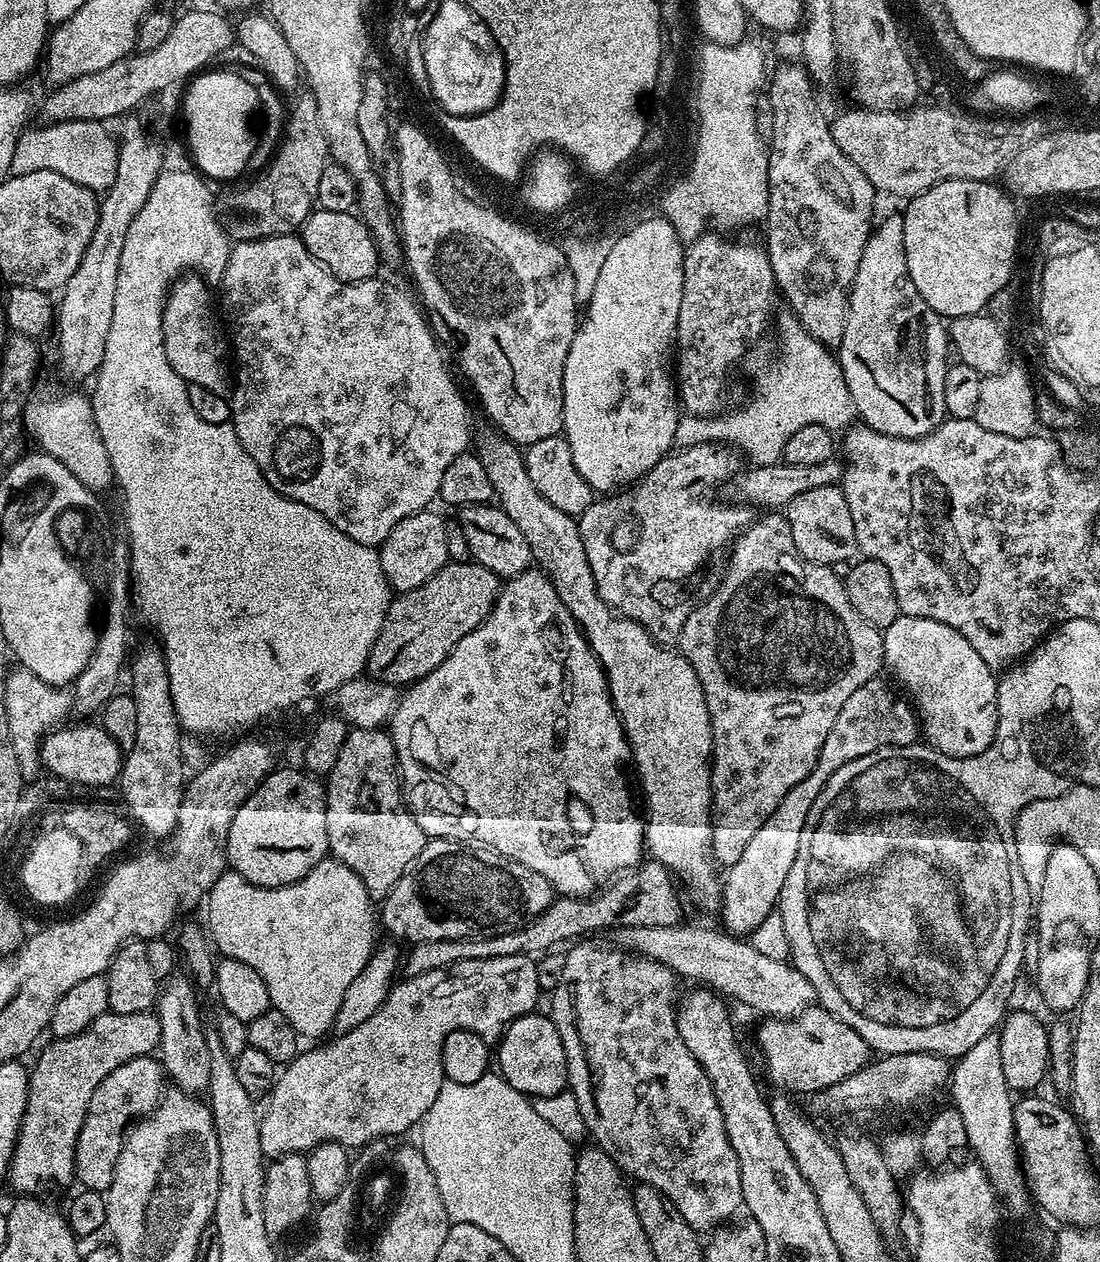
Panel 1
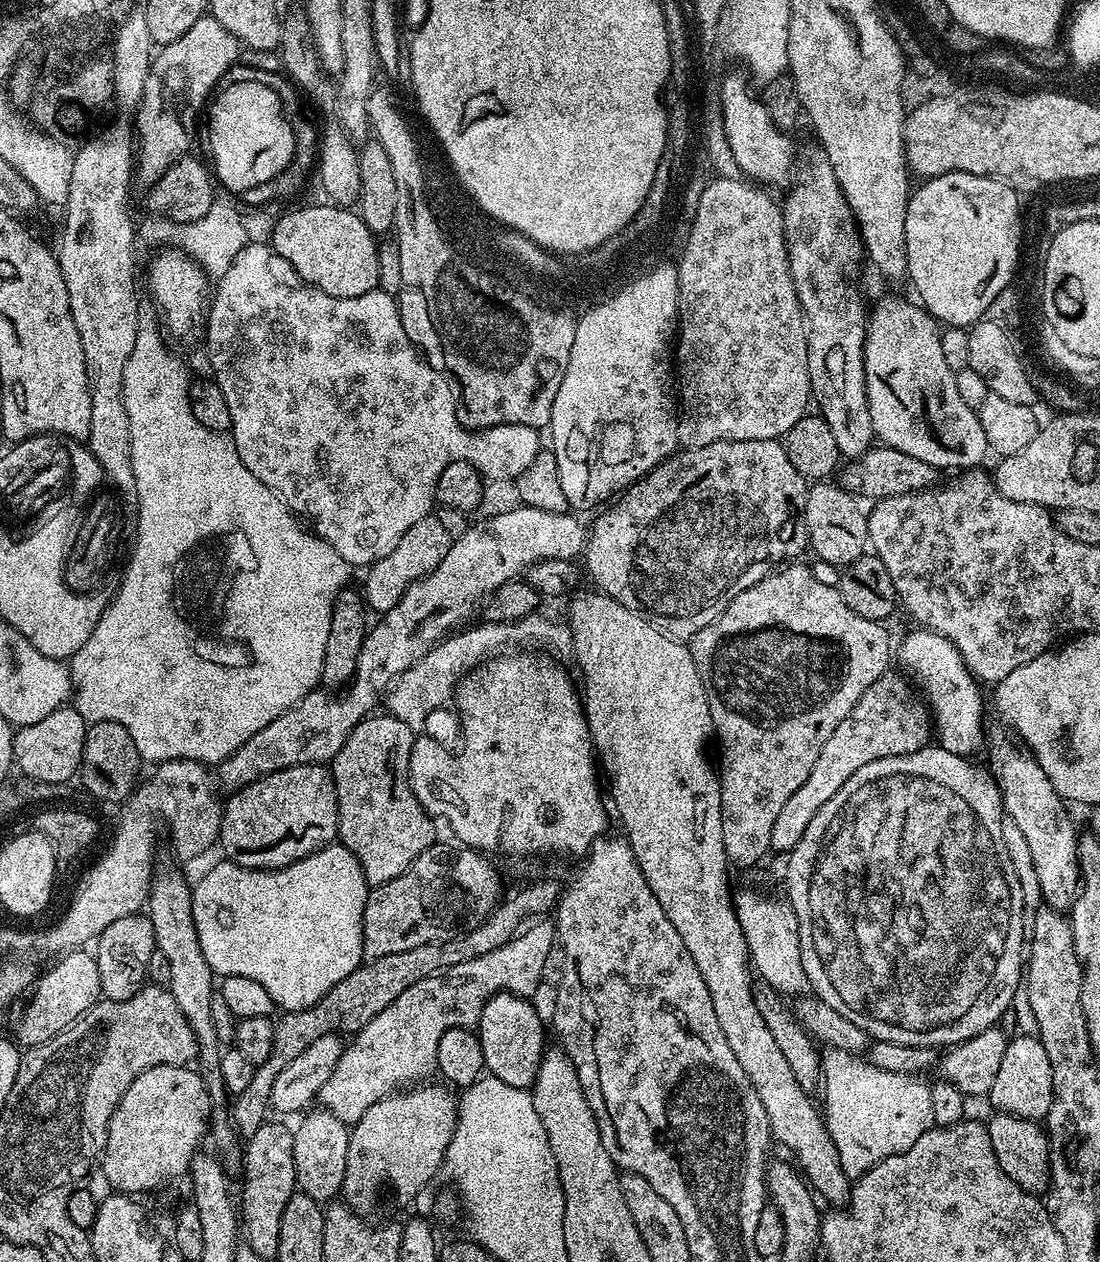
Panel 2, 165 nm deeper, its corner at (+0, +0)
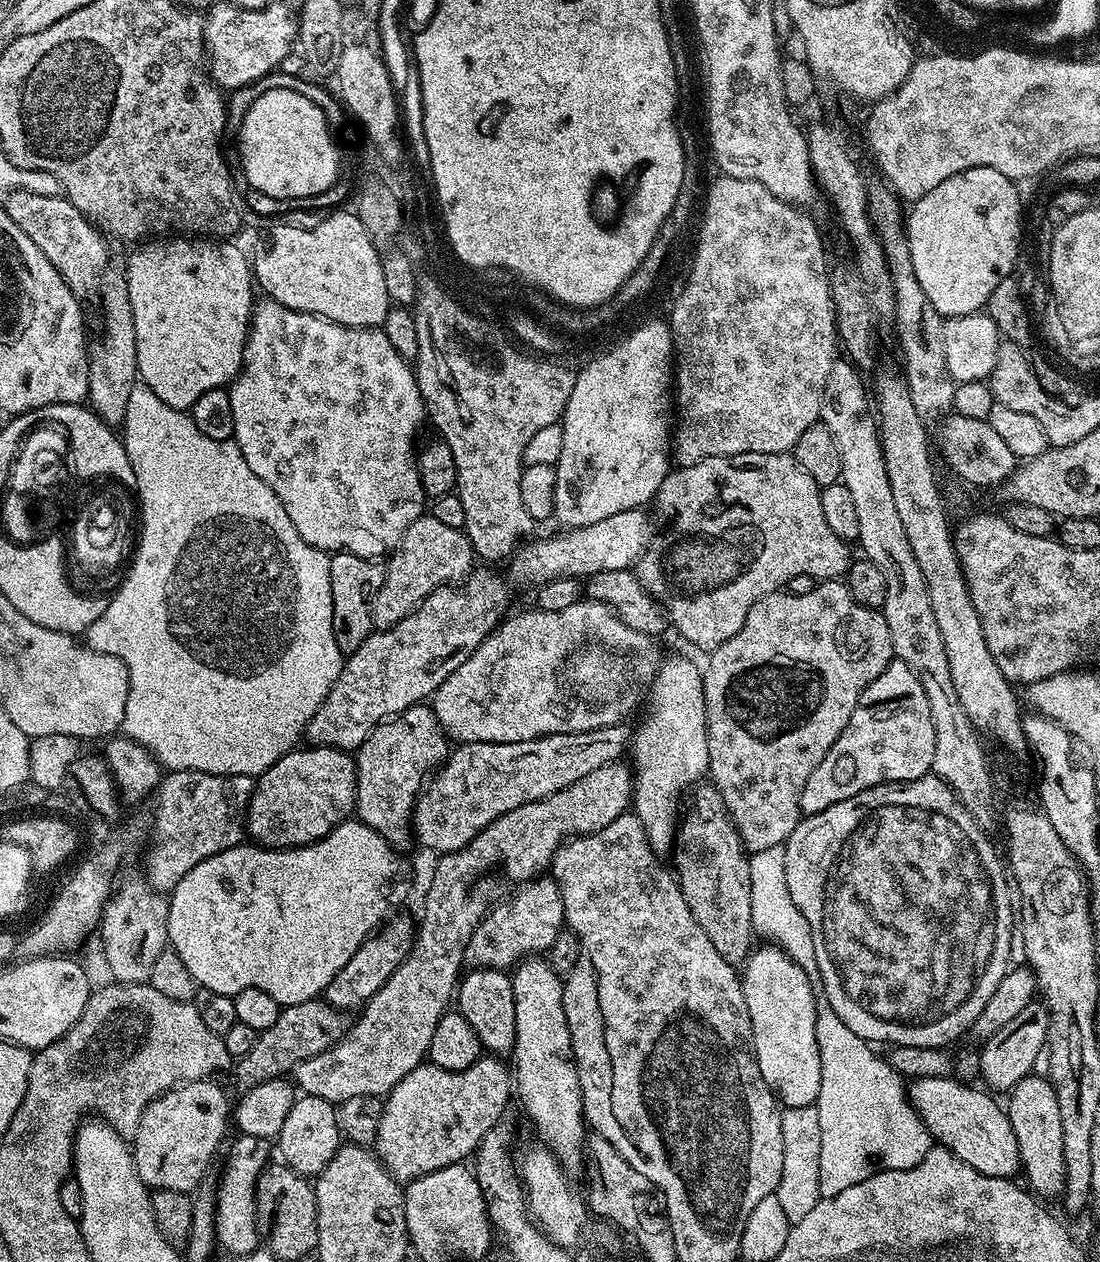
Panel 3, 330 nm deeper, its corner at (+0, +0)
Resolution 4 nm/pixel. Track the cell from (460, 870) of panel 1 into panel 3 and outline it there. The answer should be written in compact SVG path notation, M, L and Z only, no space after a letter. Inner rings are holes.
M396 914L387 921L386 927L379 934L373 934L354 950L354 958L334 974L334 978L325 987L322 993L323 999L332 1008L338 1008L341 1012L348 1014L353 1010L359 1010L368 1003L368 999L388 981L390 974L398 970L398 966L412 949L412 937L414 935L414 920L408 916Z

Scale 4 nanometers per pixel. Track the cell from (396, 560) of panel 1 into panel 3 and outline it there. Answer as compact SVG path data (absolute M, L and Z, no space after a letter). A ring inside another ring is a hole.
M431 514L419 516L406 530L395 552L387 557L384 585L372 603L372 623L377 629L392 628L415 610L435 588L455 585L473 571L472 543L463 531L438 522Z

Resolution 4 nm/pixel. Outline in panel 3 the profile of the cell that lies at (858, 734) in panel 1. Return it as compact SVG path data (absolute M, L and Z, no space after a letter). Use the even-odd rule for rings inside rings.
M893 660L886 670L866 686L866 690L858 698L858 706L854 706L854 714L850 714L850 722L846 722L846 730L838 734L838 742L830 746L826 758L818 762L818 770L806 778L806 786L802 786L800 810L804 816L813 816L846 798L854 798L854 794L862 794L862 790L870 790L879 784L905 784L917 780L932 772L934 762L934 722L930 718L930 702L926 702L926 690L922 690L922 682L918 682L918 674L906 662Z

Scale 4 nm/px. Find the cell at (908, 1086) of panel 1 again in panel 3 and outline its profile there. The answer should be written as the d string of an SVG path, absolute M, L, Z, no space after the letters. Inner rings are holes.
M1033 1002L1021 1010L1007 1026L1002 1026L998 1034L994 1034L989 1040L983 1041L980 1053L979 1079L989 1089L997 1088L1005 1093L1015 1086L1018 1081L1026 1076L1033 1075L1036 1063L1041 1063L1042 1053L1048 1043L1048 1010L1043 1003Z

